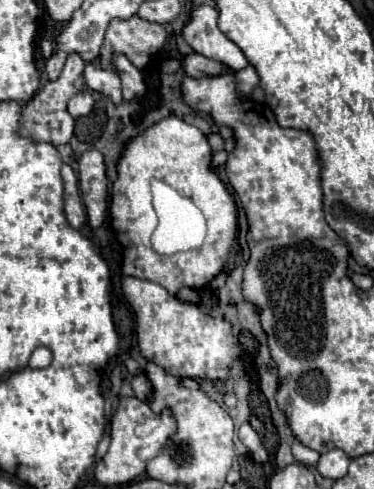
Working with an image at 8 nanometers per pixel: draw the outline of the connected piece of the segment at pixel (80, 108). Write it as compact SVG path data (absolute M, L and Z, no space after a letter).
M80 91L78 95L74 95L68 103L68 111L72 117L82 117L88 115L94 107L94 97L90 91Z

